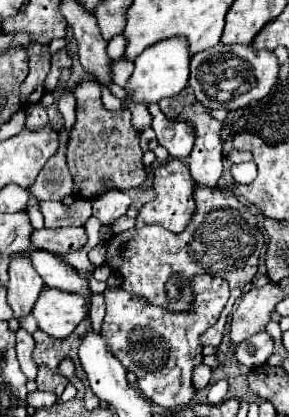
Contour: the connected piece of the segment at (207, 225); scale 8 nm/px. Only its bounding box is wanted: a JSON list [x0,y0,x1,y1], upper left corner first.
[104,186,266,346]

